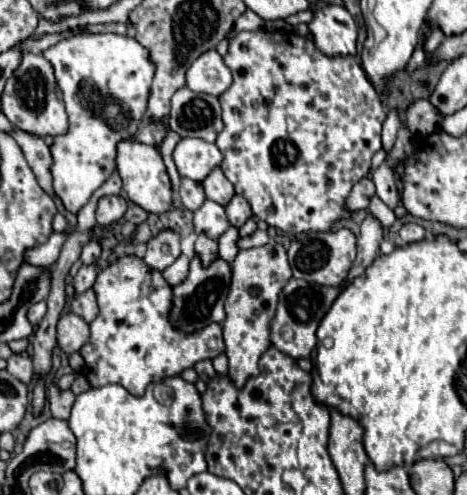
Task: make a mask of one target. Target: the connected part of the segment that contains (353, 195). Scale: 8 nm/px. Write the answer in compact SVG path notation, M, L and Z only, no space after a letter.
M362 178L350 192L348 200L346 200L346 210L348 212L358 212L358 210L366 210L370 204L370 198L374 196L374 184L370 178Z

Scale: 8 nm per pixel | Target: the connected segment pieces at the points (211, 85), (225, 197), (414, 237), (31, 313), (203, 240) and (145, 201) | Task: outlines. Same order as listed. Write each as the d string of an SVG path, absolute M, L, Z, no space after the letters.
M216 50L204 52L186 72L186 86L192 92L220 96L232 84L232 72Z
M214 168L206 180L202 182L204 186L204 192L206 192L206 198L208 200L214 200L222 206L226 206L230 202L230 198L234 196L234 186L230 184L230 180L222 174L220 168Z
M408 222L408 224L404 224L404 226L400 228L400 238L402 238L404 242L418 242L418 240L422 240L424 236L426 236L426 230L424 230L424 226L420 226L420 224Z
M44 302L32 304L30 310L28 310L28 320L30 320L30 324L32 324L32 326L38 326L40 320L44 318L44 314L46 314L46 304L44 304Z
M200 234L196 240L196 254L204 266L210 266L218 258L218 240L210 238L208 234Z
M134 138L120 140L116 168L122 178L122 192L128 196L128 200L142 206L146 212L154 212L154 214L162 214L162 212L168 212L174 208L170 178L168 178L164 162L162 162L162 156L158 154L158 150L154 146L138 142Z

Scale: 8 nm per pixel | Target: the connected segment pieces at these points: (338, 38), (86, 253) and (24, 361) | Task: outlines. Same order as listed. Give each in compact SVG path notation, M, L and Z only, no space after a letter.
M326 4L314 10L314 18L308 24L312 40L320 52L326 56L354 56L356 54L356 36L358 28L354 18L344 6Z
M90 240L90 242L84 246L80 260L82 260L84 264L92 264L92 262L96 262L96 260L100 258L100 252L102 252L100 242L98 242L98 240Z
M12 354L8 358L8 368L6 368L14 378L22 380L24 384L30 384L34 378L34 368L32 368L32 360L28 356L22 354Z

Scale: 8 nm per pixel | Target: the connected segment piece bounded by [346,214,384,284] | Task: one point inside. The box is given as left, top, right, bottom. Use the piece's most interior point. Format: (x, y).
(369, 240)

